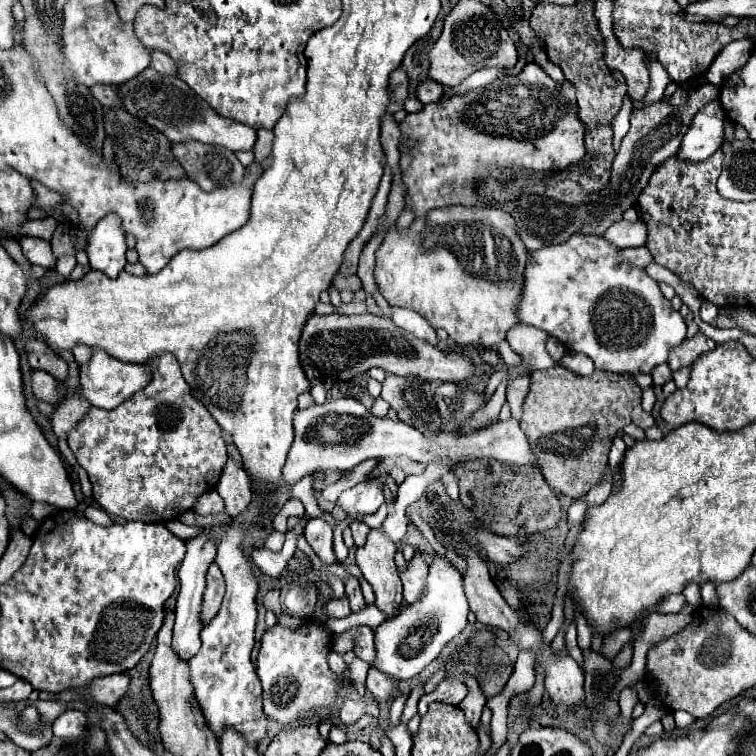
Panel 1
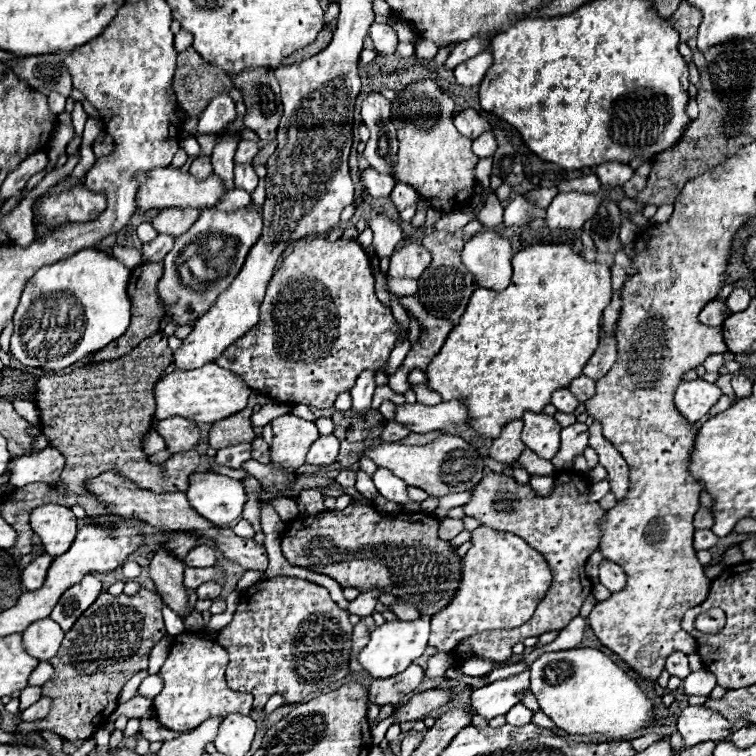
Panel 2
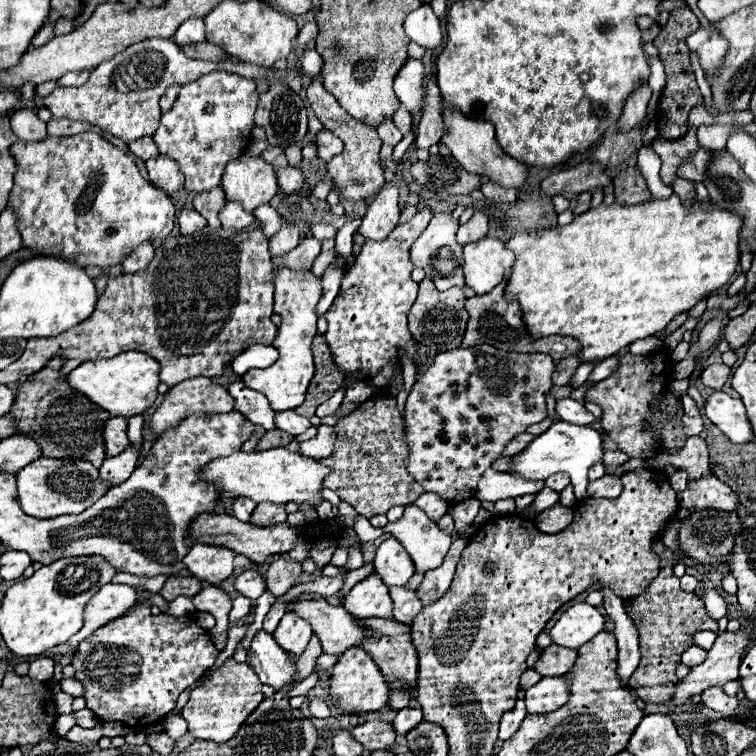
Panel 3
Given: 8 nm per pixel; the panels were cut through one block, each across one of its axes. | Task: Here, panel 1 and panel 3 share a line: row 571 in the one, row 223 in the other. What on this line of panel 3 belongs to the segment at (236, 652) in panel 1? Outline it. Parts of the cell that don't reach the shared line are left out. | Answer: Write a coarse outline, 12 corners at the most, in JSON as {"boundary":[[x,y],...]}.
{"boundary":[[226,202],[222,228],[244,230],[254,222],[240,202]]}

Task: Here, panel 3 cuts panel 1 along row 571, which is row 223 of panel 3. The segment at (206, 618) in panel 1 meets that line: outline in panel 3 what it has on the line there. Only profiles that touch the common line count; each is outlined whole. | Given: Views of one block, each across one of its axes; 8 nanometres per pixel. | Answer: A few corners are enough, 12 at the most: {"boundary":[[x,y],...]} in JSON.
{"boundary":[[222,188],[196,194],[193,208],[218,230],[218,210],[226,204]]}

